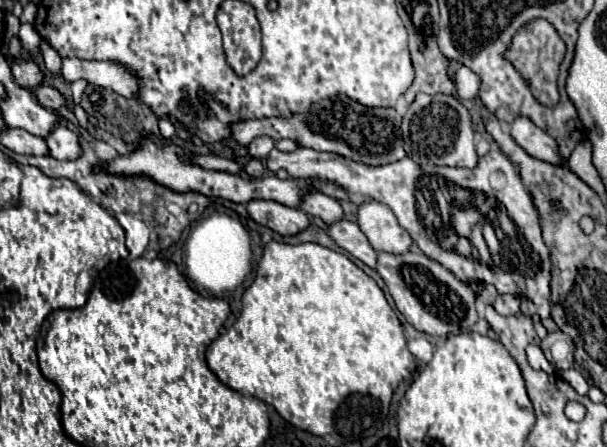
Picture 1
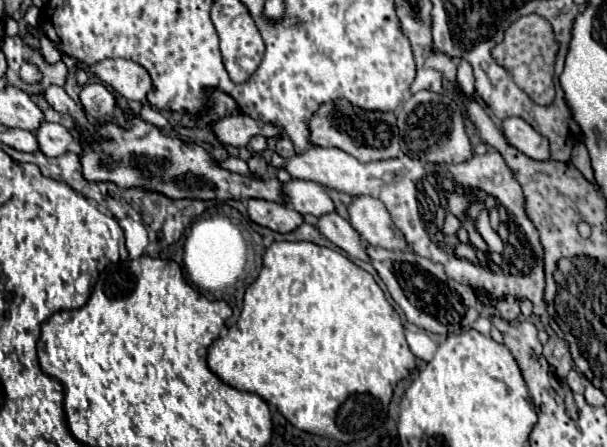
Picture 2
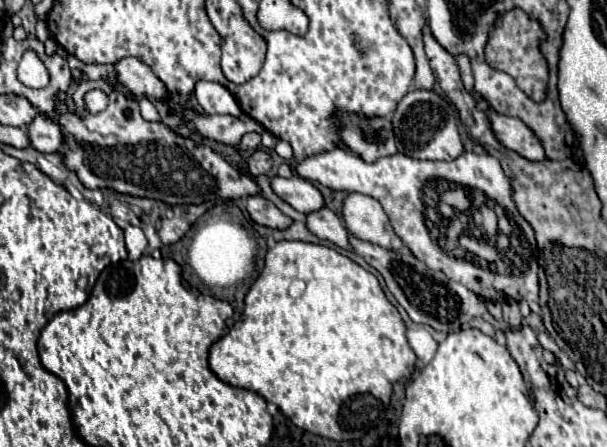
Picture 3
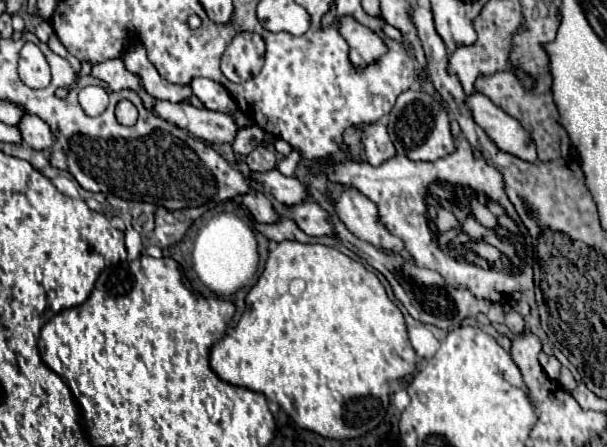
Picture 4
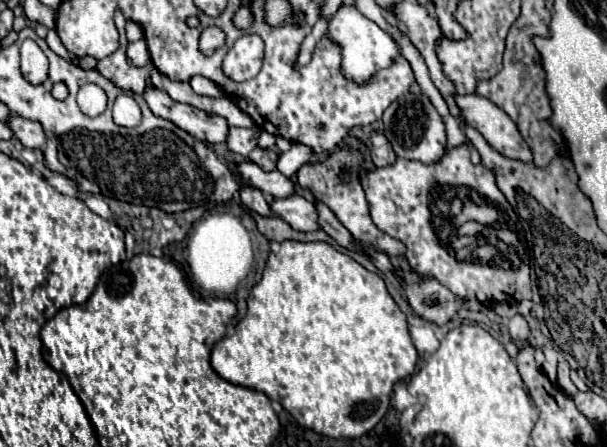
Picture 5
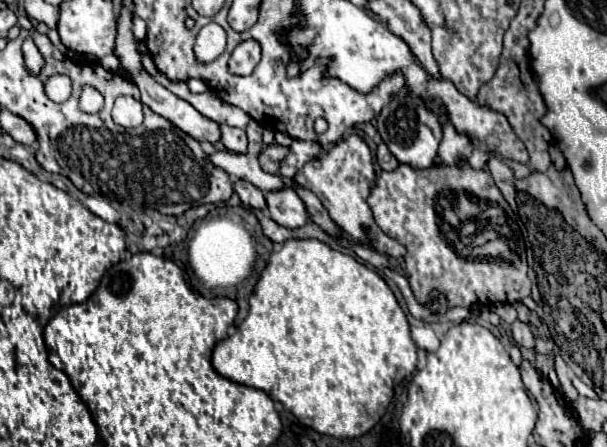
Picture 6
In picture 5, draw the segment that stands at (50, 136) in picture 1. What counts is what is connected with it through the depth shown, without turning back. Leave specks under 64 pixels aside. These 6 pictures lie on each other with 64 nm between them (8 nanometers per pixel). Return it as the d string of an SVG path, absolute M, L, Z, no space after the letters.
M10 114L6 124L26 148L42 148L44 146L44 130L40 130L38 122L32 122L32 120L20 118L16 114Z

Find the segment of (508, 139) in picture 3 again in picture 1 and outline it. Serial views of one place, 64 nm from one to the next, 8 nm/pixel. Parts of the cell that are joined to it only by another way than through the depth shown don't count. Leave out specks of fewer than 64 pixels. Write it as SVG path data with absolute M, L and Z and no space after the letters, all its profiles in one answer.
M518 116L512 124L512 138L514 142L524 148L532 158L550 162L550 164L562 164L562 158L556 154L556 140L548 136L544 130L534 126L528 118Z

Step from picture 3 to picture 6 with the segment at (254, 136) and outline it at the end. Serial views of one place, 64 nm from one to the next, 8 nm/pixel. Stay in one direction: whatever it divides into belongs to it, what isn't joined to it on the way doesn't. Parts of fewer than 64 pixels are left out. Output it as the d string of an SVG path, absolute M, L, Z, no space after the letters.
M222 124L220 130L222 130L222 142L230 152L238 152L238 154L246 152L248 140L246 140L246 132L244 130L232 128L232 126L226 126L226 124Z

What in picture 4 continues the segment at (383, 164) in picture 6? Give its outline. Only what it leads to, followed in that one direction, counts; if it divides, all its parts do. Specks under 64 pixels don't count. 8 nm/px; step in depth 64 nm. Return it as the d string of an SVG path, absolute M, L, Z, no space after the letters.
M378 122L364 128L364 132L362 132L362 144L366 148L366 160L372 166L380 166L382 162L390 160L396 154L394 144L388 138L386 126L378 124Z

